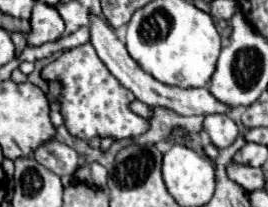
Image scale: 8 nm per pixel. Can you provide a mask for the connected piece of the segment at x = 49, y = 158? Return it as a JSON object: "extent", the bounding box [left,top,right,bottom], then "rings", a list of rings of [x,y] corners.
{"extent":[33,139,79,175],"rings":[[[57,139],[41,145],[37,153],[33,155],[35,161],[39,161],[43,167],[51,169],[53,173],[61,175],[73,175],[79,167],[79,155],[73,147],[59,143]]]}

